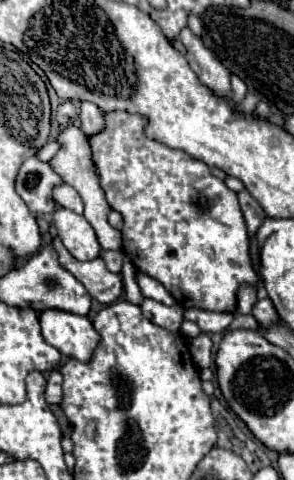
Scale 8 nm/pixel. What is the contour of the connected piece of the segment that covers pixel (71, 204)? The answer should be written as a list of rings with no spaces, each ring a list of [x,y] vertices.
[[[62,184],[62,186],[56,186],[54,188],[54,200],[60,206],[64,206],[64,208],[76,212],[76,214],[82,214],[84,212],[84,204],[82,204],[80,194],[72,186],[68,186],[68,184]]]

